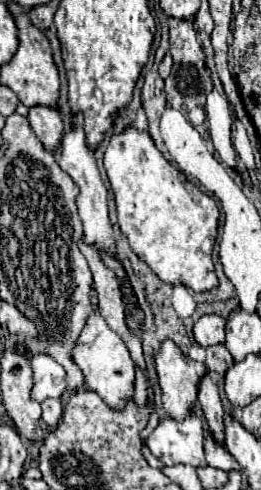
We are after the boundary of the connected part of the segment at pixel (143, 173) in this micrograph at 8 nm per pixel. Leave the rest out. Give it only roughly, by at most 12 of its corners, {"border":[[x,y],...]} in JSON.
{"border":[[136,128],[104,168],[120,230],[166,284],[216,288],[220,212]]}

